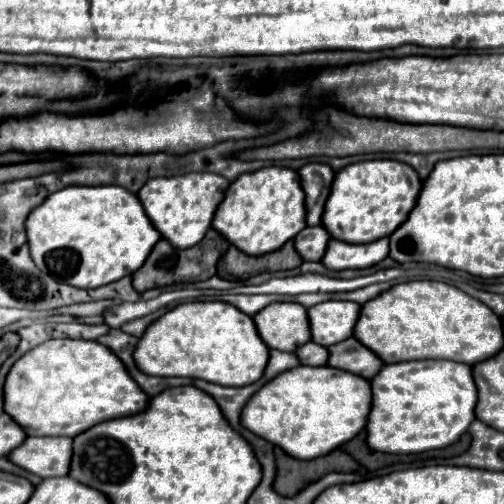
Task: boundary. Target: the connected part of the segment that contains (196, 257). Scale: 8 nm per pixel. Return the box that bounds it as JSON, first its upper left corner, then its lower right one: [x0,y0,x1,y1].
[132,229,230,291]

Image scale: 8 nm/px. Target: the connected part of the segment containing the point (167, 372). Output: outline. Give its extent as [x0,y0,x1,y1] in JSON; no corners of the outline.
[134,301,268,387]

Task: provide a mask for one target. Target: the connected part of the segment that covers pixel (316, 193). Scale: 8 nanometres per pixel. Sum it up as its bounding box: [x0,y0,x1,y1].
[300,163,334,225]

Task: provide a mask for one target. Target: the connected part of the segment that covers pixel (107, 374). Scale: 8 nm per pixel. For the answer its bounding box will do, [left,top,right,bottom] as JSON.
[4,339,148,437]

